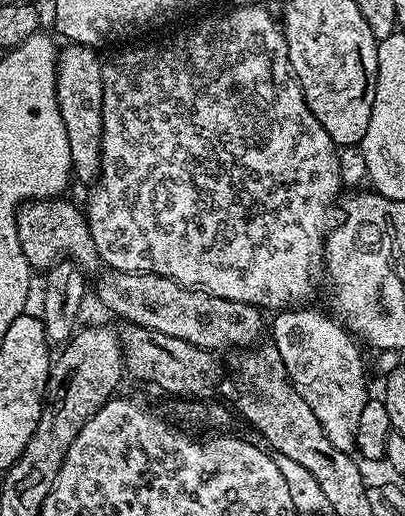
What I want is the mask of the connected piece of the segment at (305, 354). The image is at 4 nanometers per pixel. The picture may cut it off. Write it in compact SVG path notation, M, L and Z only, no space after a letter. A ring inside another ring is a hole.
M300 309L281 310L273 323L271 320L271 342L282 357L282 365L286 365L288 380L298 389L302 401L310 405L322 433L330 437L330 445L334 445L334 449L355 452L358 420L370 398L364 365L356 349L357 340L335 318L327 319L320 311L296 310Z

